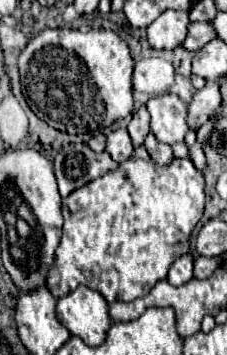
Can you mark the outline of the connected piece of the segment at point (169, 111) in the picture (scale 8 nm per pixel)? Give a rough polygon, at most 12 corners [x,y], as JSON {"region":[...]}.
{"region":[[171,93],[147,101],[151,133],[167,145],[187,133],[187,105]]}

